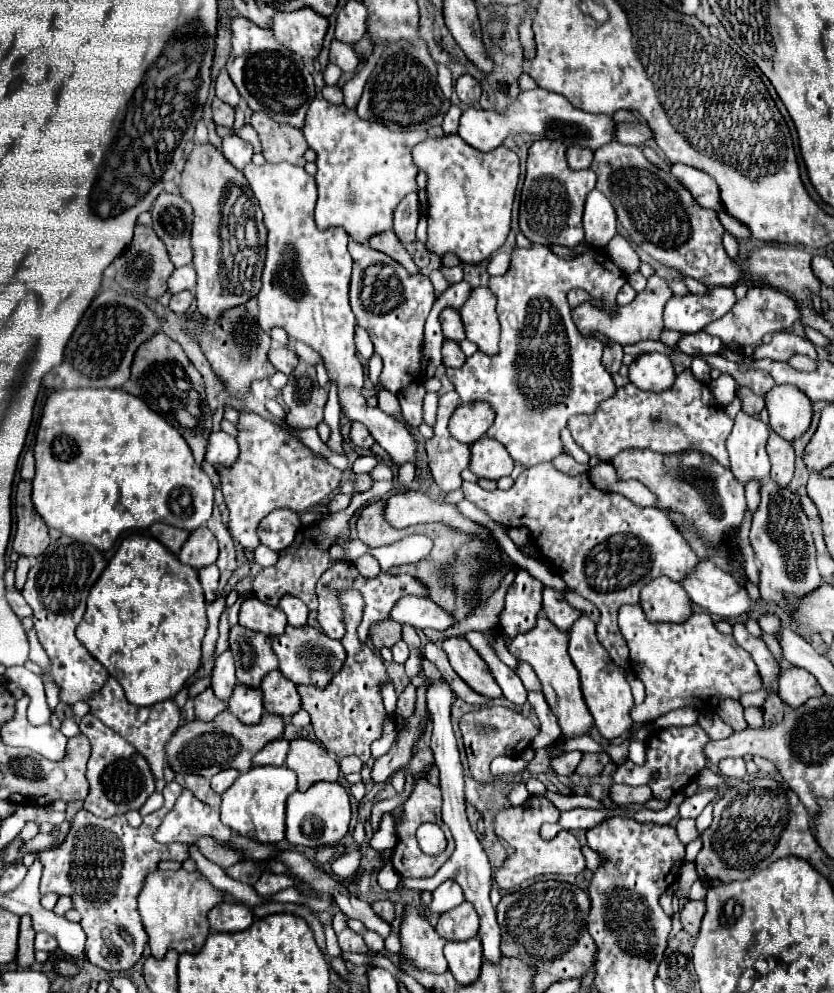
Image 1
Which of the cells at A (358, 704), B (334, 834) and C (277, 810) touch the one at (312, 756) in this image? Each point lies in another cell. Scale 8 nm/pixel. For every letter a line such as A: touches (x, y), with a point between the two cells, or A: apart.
A: touches (325, 749)
B: touches (314, 783)
C: touches (295, 773)

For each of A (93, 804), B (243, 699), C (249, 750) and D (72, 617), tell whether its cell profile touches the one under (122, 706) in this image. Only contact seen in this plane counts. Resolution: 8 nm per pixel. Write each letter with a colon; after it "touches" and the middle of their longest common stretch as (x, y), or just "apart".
A: touches (127, 741)
B: apart
C: touches (166, 745)
D: touches (100, 689)

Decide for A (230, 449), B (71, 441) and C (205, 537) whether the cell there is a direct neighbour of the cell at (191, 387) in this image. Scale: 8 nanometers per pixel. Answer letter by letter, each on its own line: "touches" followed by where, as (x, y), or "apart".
A: touches (206, 446)
B: touches (167, 421)
C: apart

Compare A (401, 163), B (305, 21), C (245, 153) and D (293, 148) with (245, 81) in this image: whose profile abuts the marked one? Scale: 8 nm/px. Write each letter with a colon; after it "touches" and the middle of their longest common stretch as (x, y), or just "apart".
A: touches (306, 111)
B: touches (287, 46)
C: apart
D: touches (276, 121)

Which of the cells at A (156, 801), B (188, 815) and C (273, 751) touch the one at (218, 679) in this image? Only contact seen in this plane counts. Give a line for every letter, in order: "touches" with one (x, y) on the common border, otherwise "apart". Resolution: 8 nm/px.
A: apart
B: apart
C: apart

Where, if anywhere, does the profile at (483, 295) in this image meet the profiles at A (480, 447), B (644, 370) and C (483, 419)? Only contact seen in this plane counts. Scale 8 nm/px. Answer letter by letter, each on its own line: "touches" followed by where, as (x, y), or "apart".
A: apart
B: apart
C: apart

